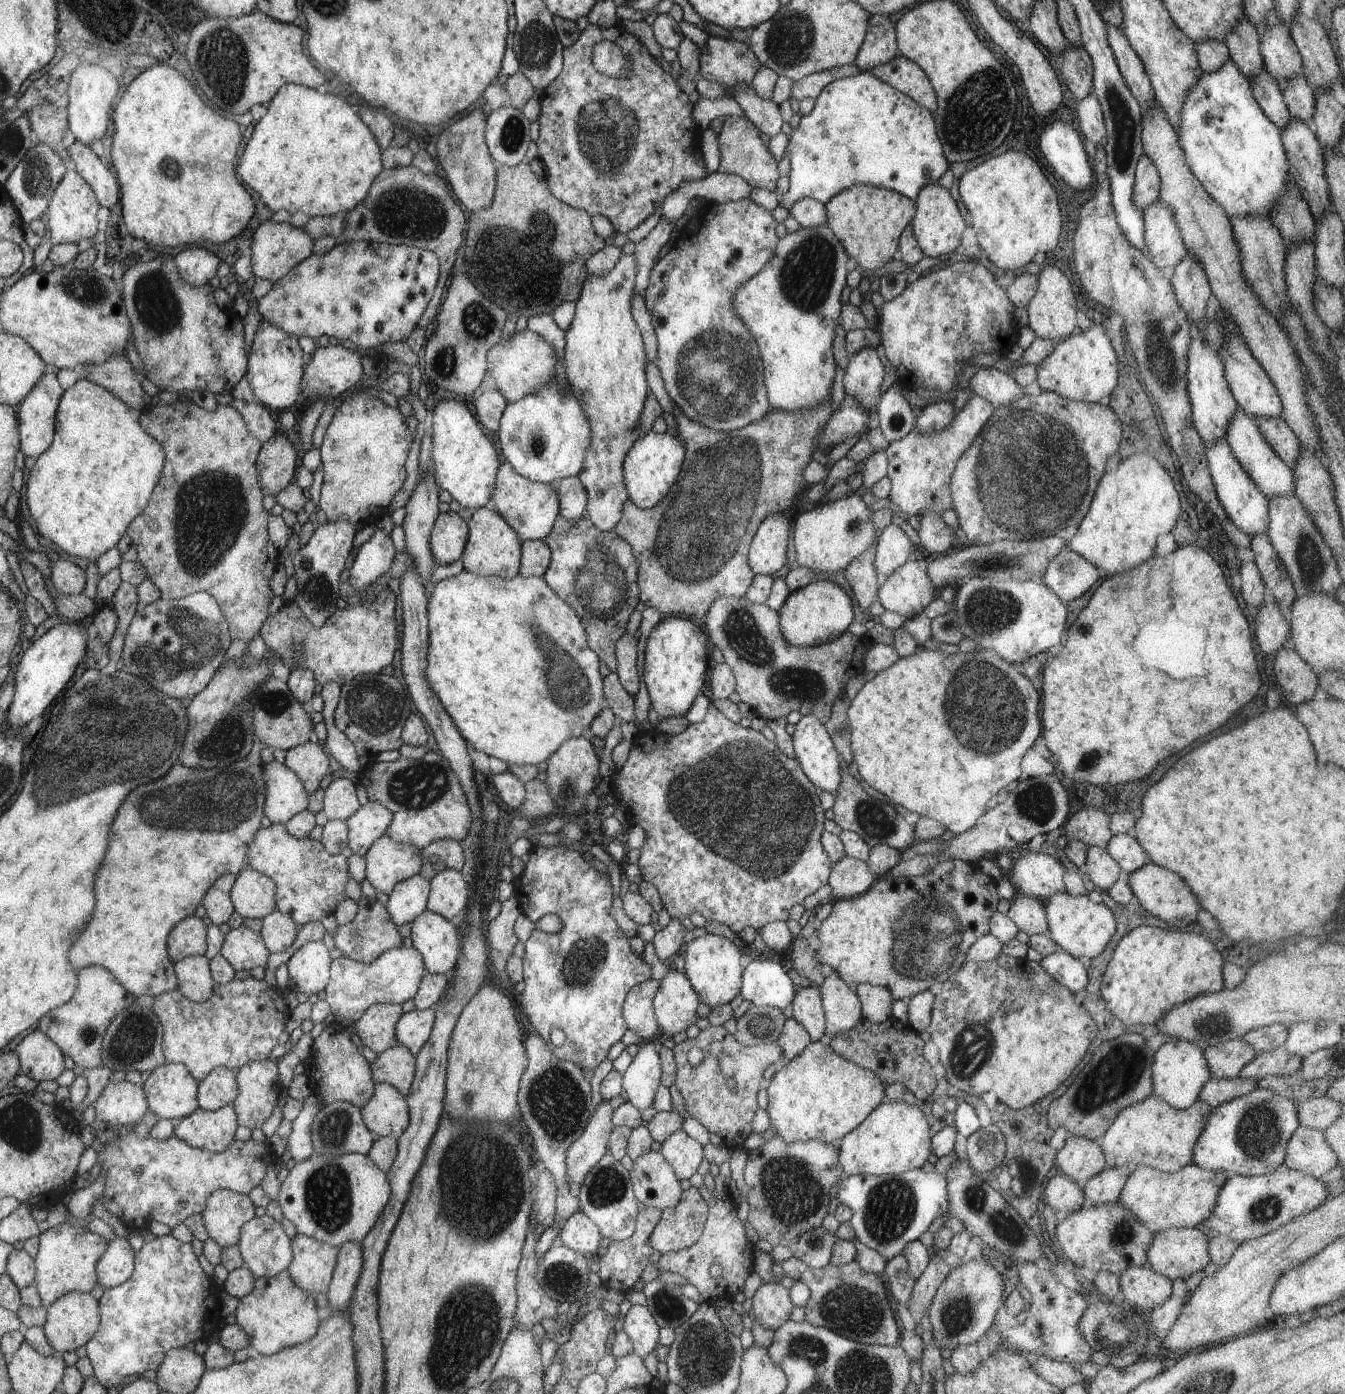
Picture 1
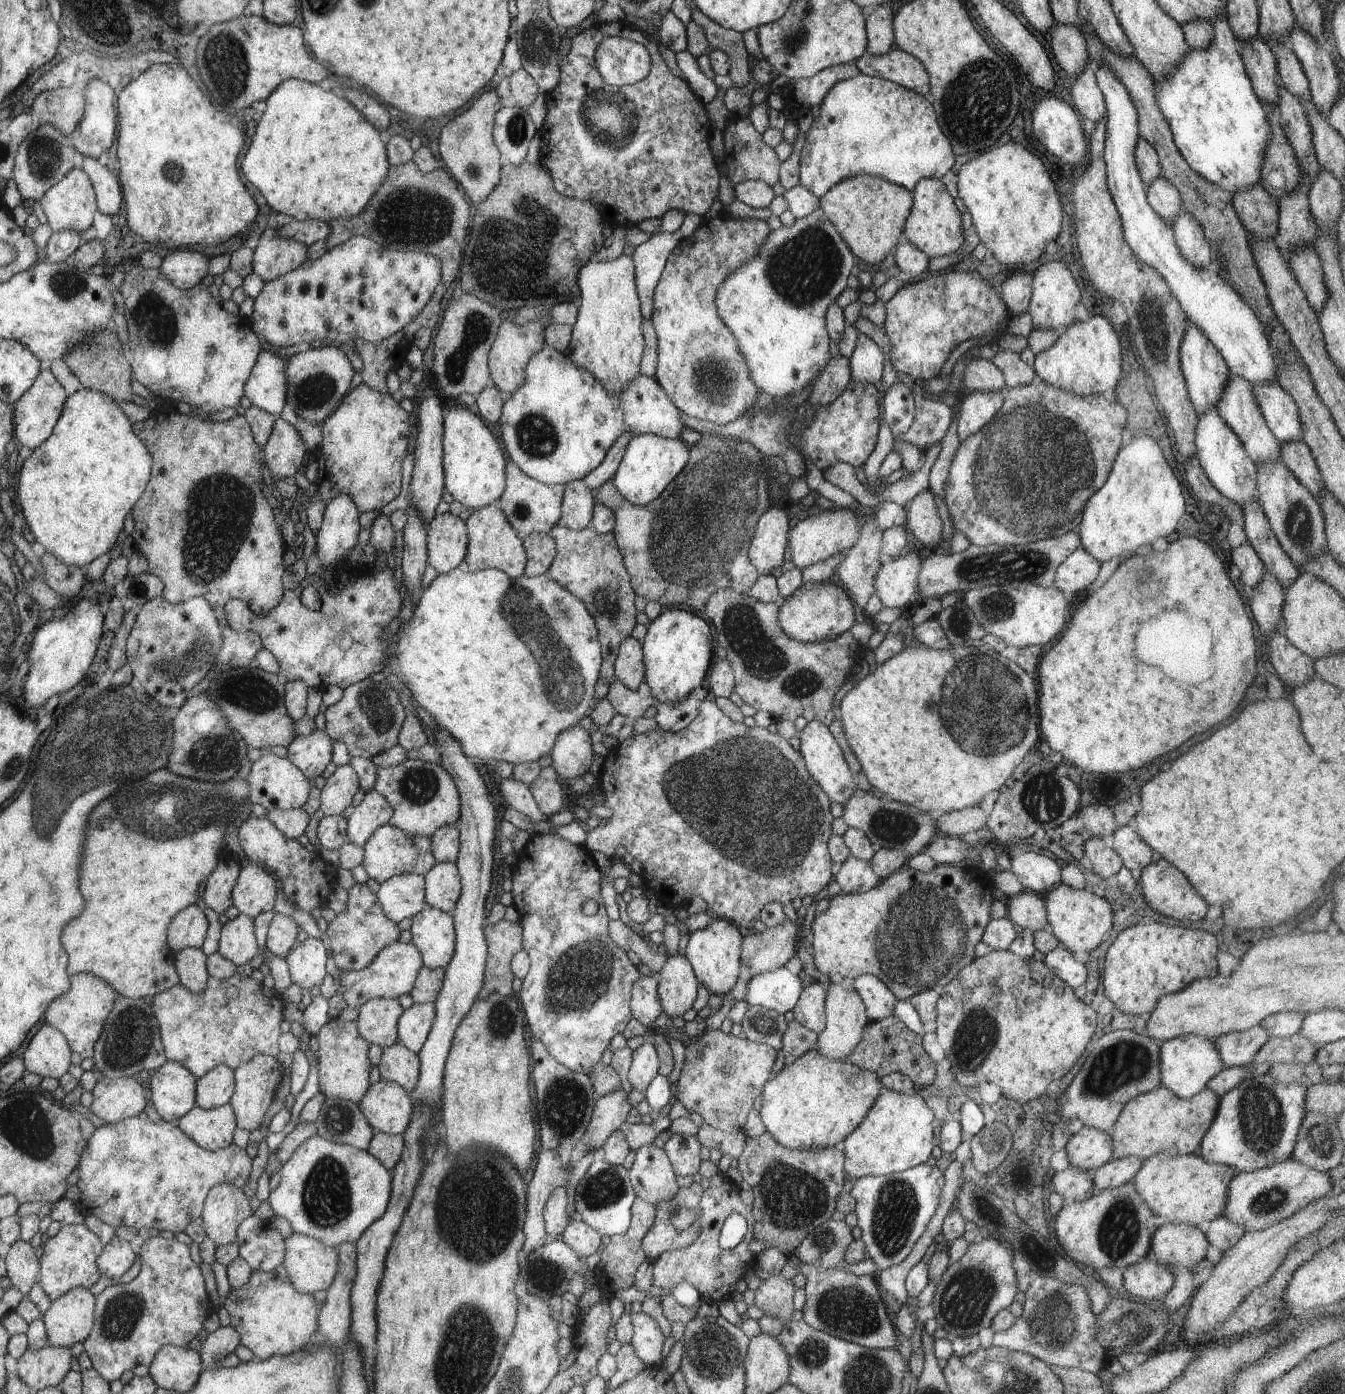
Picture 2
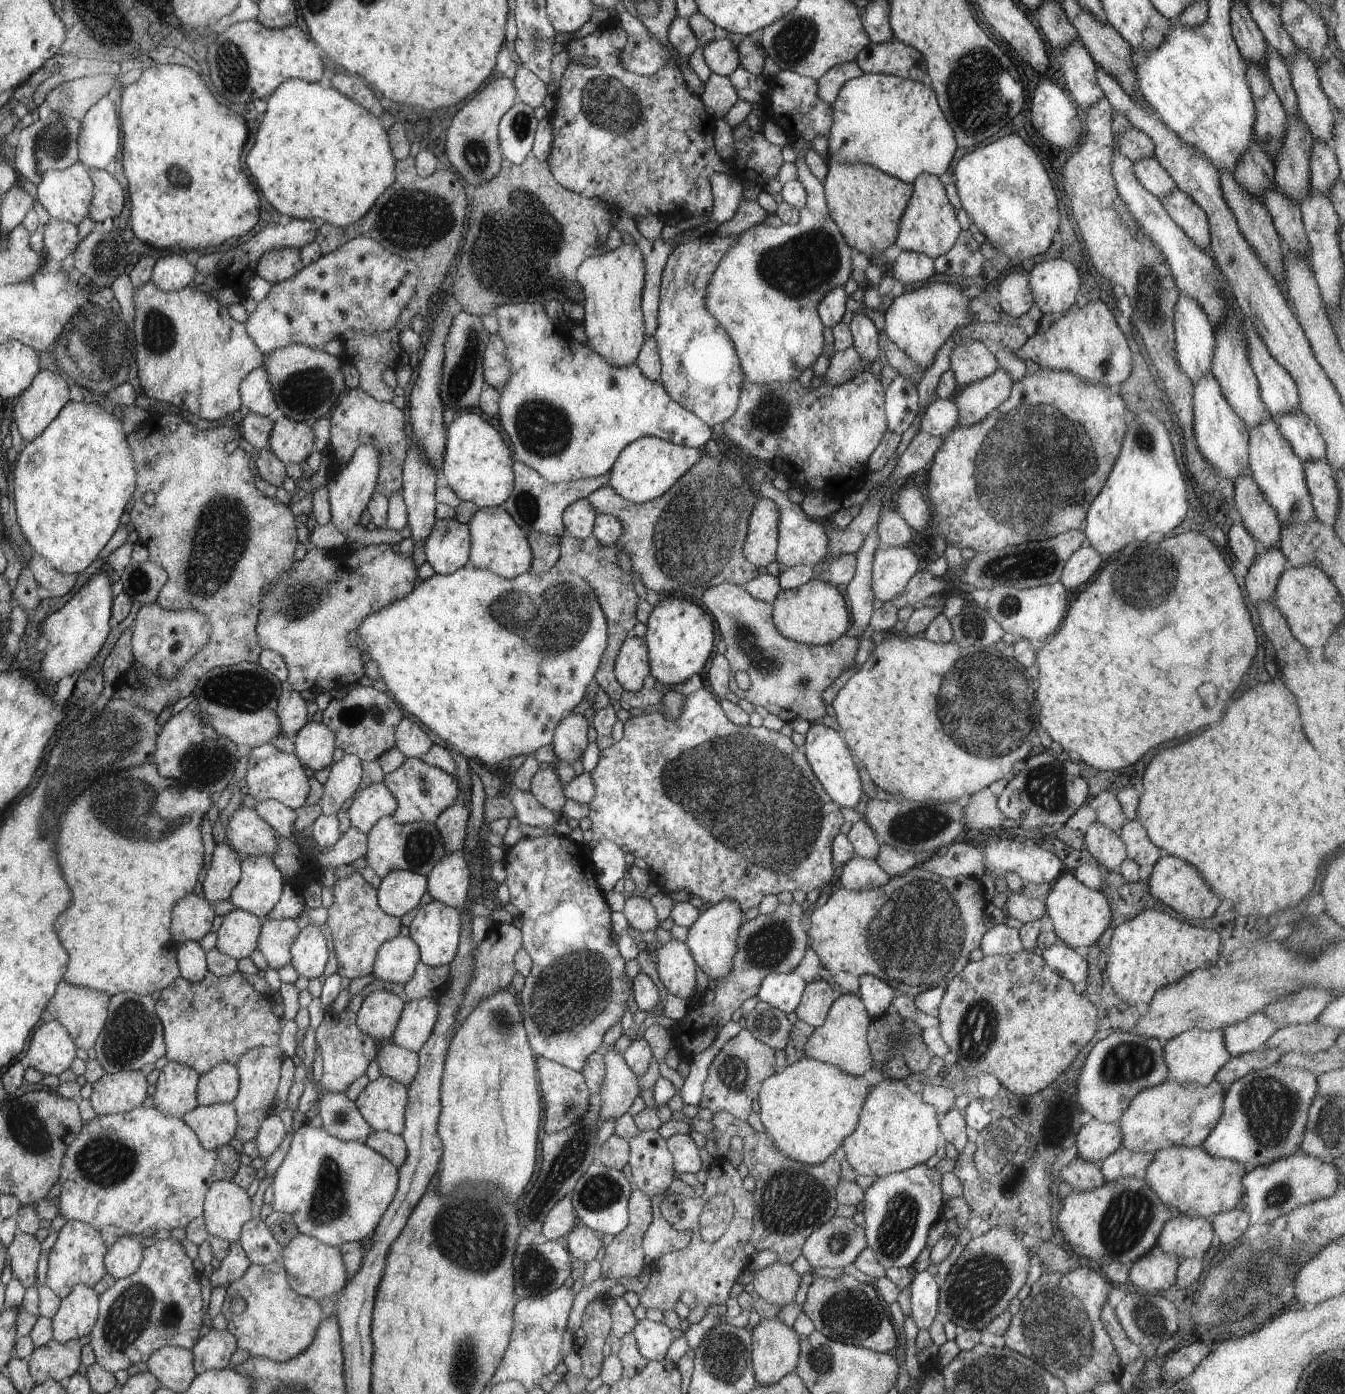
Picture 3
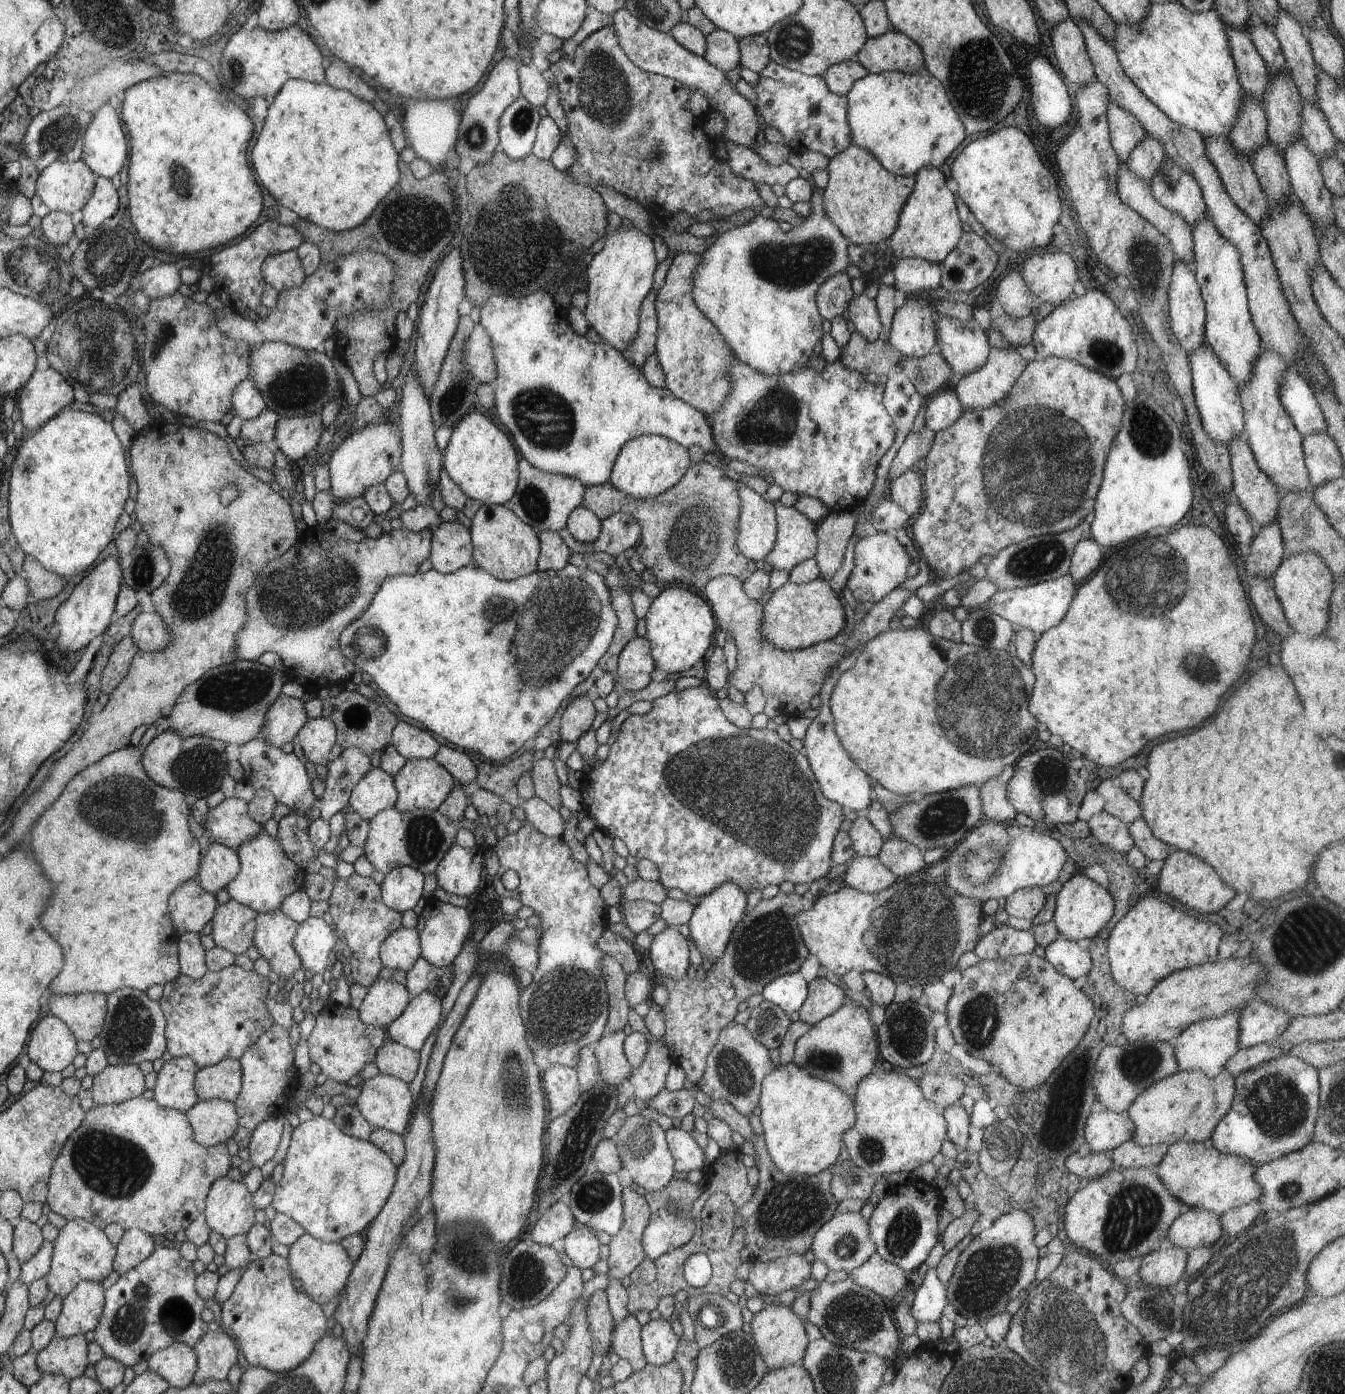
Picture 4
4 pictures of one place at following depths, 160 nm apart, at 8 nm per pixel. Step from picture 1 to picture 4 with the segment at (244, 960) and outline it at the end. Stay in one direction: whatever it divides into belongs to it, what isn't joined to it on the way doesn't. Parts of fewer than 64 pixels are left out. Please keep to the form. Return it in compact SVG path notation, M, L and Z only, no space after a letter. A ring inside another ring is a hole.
M229 900L218 906L217 916L212 920L212 938L219 948L234 955L245 954L252 946L254 928L257 928L257 913L248 906Z

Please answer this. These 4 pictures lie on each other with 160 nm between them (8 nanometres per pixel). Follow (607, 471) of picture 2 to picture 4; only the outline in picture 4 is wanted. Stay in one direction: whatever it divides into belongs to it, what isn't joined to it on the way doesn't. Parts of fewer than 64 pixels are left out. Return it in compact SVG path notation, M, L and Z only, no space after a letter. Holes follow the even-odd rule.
M523 459L521 461L521 482L517 487L517 494L505 506L511 512L516 513L534 532L550 530L559 533L567 527L569 517L584 504L584 501L585 485L581 481L562 474L544 472Z

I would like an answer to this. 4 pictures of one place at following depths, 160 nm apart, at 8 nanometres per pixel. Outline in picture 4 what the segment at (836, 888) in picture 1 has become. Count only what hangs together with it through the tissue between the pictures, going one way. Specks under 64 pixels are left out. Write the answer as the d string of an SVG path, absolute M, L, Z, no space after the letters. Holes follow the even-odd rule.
M857 855L840 881L862 893L878 893L898 880L886 866L882 866L876 856L867 858Z

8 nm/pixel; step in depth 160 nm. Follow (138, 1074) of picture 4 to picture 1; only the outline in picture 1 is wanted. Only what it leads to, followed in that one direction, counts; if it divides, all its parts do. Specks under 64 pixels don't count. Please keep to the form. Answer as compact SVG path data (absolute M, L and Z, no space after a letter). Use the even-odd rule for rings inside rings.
M128 1081L108 1082L93 1107L96 1120L108 1126L127 1127L140 1123L149 1108L144 1089Z

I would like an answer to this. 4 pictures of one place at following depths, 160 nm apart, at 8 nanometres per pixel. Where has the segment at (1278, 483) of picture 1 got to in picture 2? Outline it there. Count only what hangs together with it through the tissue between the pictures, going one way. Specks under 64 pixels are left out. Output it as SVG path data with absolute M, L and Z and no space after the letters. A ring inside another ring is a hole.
M1228 372L1228 382L1226 382L1226 388L1224 388L1222 396L1220 396L1217 408L1220 418L1242 440L1246 453L1249 458L1252 458L1252 462L1260 464L1260 462L1274 462L1274 460L1278 460L1278 456L1281 456L1281 446L1276 441L1270 428L1268 428L1268 424L1264 420L1260 408L1258 408L1258 402L1254 398L1252 382L1242 378L1242 376L1236 376L1236 374Z

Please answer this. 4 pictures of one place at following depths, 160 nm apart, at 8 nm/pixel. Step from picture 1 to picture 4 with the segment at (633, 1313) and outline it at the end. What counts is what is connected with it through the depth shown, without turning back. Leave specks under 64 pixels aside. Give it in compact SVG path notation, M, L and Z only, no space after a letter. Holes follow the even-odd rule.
M650 1320L641 1326L641 1340L646 1360L652 1366L664 1366L674 1360L678 1348L678 1336L666 1320Z

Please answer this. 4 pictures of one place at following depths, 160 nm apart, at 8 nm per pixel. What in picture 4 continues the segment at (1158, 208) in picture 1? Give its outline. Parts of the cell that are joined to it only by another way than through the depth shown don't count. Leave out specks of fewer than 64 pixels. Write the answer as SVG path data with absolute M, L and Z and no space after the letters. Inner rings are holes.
M1146 134L1146 138L1130 152L1127 161L1128 170L1134 172L1140 180L1146 180L1146 184L1152 185L1152 178L1156 176L1166 158L1160 140Z

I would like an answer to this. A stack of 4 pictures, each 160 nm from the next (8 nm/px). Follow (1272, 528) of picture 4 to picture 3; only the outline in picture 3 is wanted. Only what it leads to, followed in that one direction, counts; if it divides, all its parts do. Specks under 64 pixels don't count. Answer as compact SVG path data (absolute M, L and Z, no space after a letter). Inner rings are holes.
M1261 548L1256 560L1245 577L1246 594L1254 605L1272 601L1281 574L1286 569L1286 560L1280 549Z

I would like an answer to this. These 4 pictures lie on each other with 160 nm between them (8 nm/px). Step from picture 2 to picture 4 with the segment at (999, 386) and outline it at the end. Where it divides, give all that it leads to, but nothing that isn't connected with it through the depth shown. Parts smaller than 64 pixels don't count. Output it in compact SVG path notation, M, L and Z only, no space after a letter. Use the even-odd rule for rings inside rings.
M938 316L936 318L936 344L935 351L940 352L946 363L954 370L955 379L964 378L966 374L982 368L991 350L986 331L975 318L962 321L950 316Z

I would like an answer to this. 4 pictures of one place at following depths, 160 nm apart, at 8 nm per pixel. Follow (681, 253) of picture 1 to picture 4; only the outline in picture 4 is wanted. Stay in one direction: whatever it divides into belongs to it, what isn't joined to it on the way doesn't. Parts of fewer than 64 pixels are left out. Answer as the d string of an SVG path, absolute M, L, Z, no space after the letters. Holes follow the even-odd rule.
M684 252L684 254L675 256L670 262L664 285L657 292L657 321L660 325L660 331L657 333L655 354L666 376L665 388L679 400L692 405L693 408L709 418L714 412L718 412L722 408L722 402L726 400L726 396L730 392L730 374L728 374L728 370L730 370L735 357L716 326L698 310L696 301L692 296L694 272L696 272L700 260L702 260L700 253Z

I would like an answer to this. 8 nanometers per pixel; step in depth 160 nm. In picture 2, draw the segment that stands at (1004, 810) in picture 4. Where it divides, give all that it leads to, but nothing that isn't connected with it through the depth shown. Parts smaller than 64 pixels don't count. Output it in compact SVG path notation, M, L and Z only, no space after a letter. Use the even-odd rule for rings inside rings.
M981 804L968 806L964 810L956 810L937 815L936 828L941 835L962 837L986 826L989 816L986 815Z

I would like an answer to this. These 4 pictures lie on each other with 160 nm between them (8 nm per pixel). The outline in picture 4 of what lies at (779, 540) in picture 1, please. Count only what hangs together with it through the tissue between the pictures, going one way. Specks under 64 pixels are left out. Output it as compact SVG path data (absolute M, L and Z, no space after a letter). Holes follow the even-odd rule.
M738 481L741 506L738 520L738 551L754 563L765 561L777 540L776 504L765 500L762 493L746 488Z

